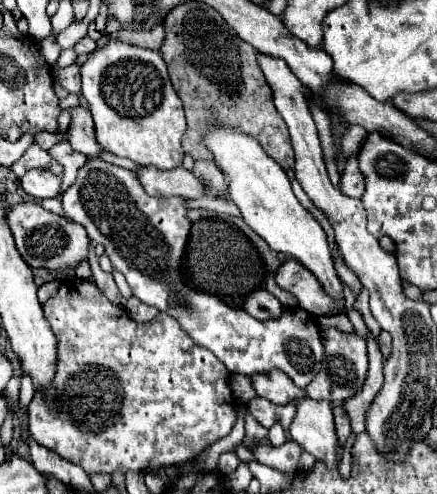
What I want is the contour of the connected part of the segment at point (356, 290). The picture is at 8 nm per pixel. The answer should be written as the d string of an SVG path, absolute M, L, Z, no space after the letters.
M334 245L334 265L336 265L336 271L338 271L342 283L344 283L346 287L350 287L350 291L352 291L354 297L358 299L358 297L360 297L360 291L362 291L362 283L360 283L358 275L356 275L356 273L348 267L348 263L344 261L338 245Z

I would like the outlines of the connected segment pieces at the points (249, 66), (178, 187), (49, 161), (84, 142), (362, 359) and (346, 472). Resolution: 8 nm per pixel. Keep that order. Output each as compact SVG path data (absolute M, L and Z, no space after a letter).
M188 1L174 7L164 19L166 37L160 53L168 65L172 85L184 101L188 129L182 147L194 161L214 163L214 155L204 145L204 135L212 121L252 135L264 151L284 169L294 167L294 151L288 139L288 127L272 103L272 89L266 83L258 63L256 49L242 41L222 15L200 1Z
M142 167L138 173L140 183L146 187L148 195L180 195L186 199L204 197L204 183L194 177L194 173L184 167L158 171L156 167Z
M38 143L30 145L28 151L10 167L10 171L20 179L26 171L34 169L34 167L40 167L40 169L50 169L54 173L60 173L62 167L50 157L50 153L46 149L42 149Z
M82 107L70 109L70 111L72 111L72 123L68 127L70 145L74 147L74 151L84 153L86 157L100 157L104 153L104 149L96 139L94 121L92 121L90 111L86 111Z
M330 327L322 331L322 345L324 345L324 359L322 369L314 377L314 381L306 387L306 393L310 399L326 399L332 405L342 405L346 399L356 395L366 379L368 373L368 353L366 353L366 341L356 333L344 333L336 327Z
M351 434L343 446L343 456L340 462L339 472L343 478L348 478L351 472L352 455L351 448L356 439L356 435Z

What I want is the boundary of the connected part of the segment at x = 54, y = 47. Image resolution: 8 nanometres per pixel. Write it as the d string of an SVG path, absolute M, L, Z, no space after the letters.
M52 32L48 37L46 37L46 39L42 40L39 43L39 45L42 47L40 48L42 56L44 57L44 59L46 59L46 62L51 66L56 63L61 52L60 47L55 42L56 35L56 32Z

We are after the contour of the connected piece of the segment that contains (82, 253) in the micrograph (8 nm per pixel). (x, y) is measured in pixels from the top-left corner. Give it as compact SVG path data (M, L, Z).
M28 201L28 203L14 205L8 211L8 225L14 233L14 241L16 241L16 247L22 255L22 259L26 259L26 263L30 267L36 267L36 269L42 267L48 271L64 273L64 275L60 275L60 279L74 279L76 267L88 259L90 237L88 237L86 229L78 223L66 221L62 215L42 209L38 203Z

